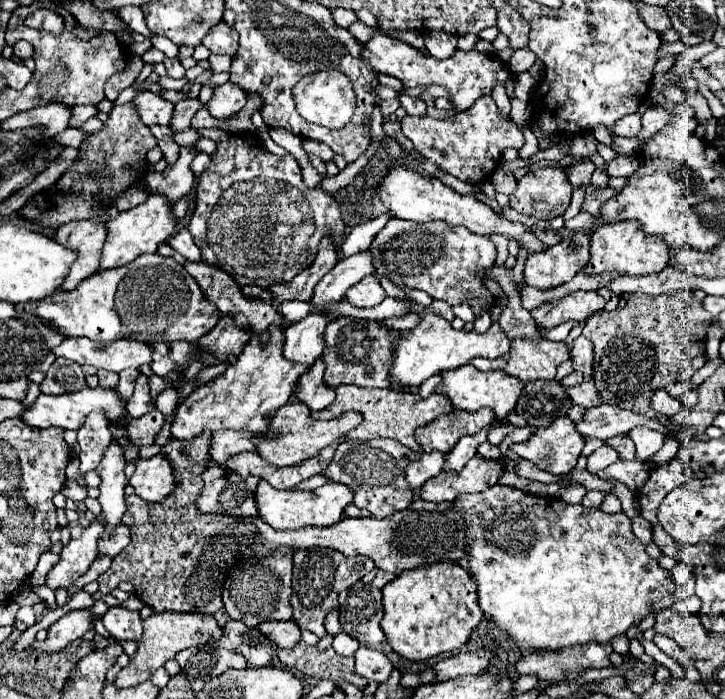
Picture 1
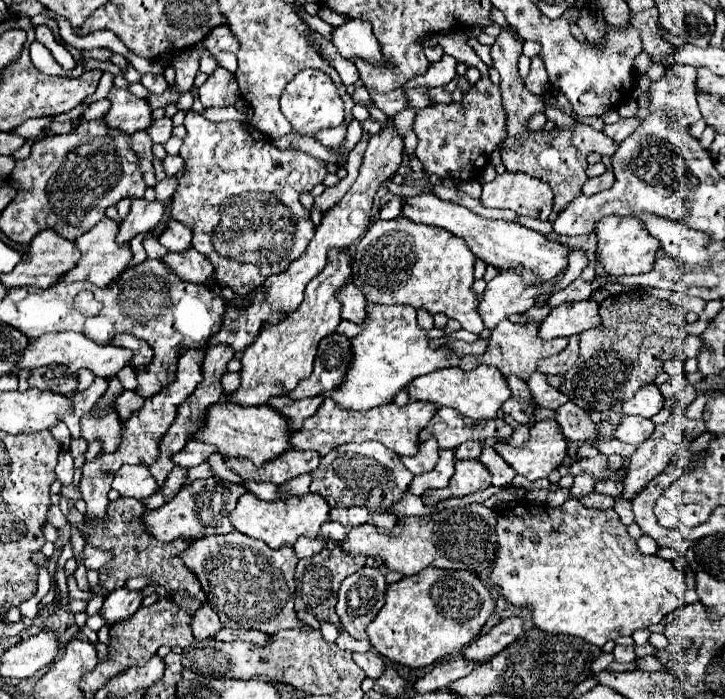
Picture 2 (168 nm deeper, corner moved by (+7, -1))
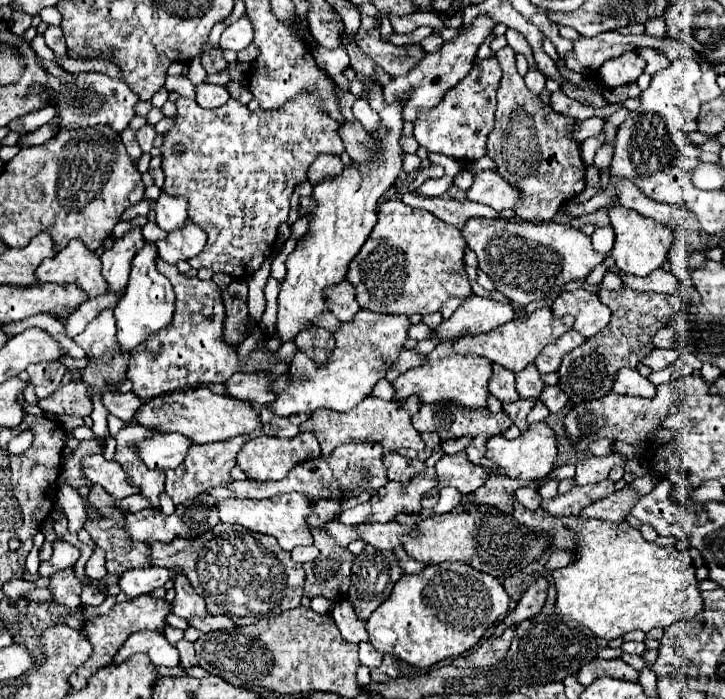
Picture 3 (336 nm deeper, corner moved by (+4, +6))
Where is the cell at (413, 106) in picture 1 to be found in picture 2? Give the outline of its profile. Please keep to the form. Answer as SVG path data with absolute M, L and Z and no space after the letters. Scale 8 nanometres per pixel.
M395 90L395 92L387 92L387 94L371 94L375 106L379 110L383 110L389 118L395 116L395 112L405 108L405 92L403 90Z

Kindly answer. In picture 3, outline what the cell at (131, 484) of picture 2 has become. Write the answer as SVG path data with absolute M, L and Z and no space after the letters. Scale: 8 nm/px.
M90 455L82 459L82 479L104 487L108 495L112 495L112 499L116 501L140 493L138 487L128 485L122 467L116 461L104 459L102 455Z

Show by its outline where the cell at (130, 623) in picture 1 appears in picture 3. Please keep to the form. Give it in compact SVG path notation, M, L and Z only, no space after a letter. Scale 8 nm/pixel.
M142 567L142 569L128 569L120 577L120 589L128 595L128 599L136 599L144 593L152 593L170 579L168 569L160 567Z

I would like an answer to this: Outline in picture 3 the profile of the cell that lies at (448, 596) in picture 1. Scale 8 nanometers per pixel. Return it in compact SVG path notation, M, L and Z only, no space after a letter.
M438 563L438 565L424 567L424 571L420 571L416 575L402 575L400 583L396 583L396 587L392 589L392 595L366 621L366 631L370 635L370 643L374 645L374 649L380 649L382 653L390 653L390 655L406 661L412 667L432 667L438 661L444 661L444 659L450 659L450 657L460 657L466 651L470 651L482 639L482 635L486 633L486 629L492 627L498 621L498 617L506 613L506 609L508 609L508 595L504 591L504 587L498 583L498 579L494 579L488 573L480 573L480 571L476 571L476 569L472 569L470 565L464 565L464 563Z

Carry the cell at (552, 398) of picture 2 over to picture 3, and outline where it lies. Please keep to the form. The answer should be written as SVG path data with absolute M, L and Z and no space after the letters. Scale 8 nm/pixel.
M530 363L524 371L516 373L516 389L520 397L538 397L544 389L544 383L540 379L540 373L534 363Z

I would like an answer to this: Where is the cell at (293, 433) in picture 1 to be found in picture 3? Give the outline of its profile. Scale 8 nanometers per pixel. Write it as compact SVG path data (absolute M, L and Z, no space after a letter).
M206 387L176 391L168 395L160 395L156 399L148 399L134 415L138 425L154 429L158 433L180 433L188 437L192 443L204 445L212 441L224 441L236 435L260 433L260 419L258 409L246 401L230 399L228 395L216 395Z

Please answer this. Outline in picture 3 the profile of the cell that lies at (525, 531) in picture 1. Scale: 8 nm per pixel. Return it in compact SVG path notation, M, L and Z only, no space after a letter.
M524 507L514 511L514 519L552 535L554 545L550 551L572 549L578 553L578 561L552 573L558 591L556 613L570 615L596 637L610 641L634 629L644 633L654 627L666 629L676 621L694 619L704 609L696 567L688 549L680 551L676 545L660 547L650 543L628 523L616 525L602 519L580 519L576 515L552 517L542 509L528 511Z

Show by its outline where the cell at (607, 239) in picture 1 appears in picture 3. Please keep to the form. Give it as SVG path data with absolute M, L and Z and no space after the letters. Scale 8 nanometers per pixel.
M620 205L610 209L610 223L614 225L614 231L616 231L616 241L614 241L610 255L614 257L616 267L620 271L644 277L644 275L650 275L654 269L662 267L662 263L666 261L668 249L676 239L674 231L664 227L662 223L656 223L654 219L642 217L640 213L626 209L626 207L620 207Z

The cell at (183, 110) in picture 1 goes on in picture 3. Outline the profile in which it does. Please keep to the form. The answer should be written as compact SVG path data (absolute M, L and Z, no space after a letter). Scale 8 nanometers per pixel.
M144 125L144 127L140 127L136 131L136 141L138 141L142 153L150 153L154 139L156 139L156 133L154 133L154 127L152 125Z

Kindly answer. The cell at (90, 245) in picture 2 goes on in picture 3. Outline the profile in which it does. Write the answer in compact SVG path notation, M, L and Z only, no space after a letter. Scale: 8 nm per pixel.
M74 239L56 257L44 259L36 269L36 285L56 283L78 285L88 299L94 299L106 291L106 279L100 273L100 259Z

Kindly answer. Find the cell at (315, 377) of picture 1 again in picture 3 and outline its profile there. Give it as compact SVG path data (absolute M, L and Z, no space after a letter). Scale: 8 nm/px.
M262 405L258 411L258 417L262 421L262 433L268 437L280 437L280 439L292 439L300 433L300 423L304 423L310 415L292 415L292 417L276 417L270 407Z

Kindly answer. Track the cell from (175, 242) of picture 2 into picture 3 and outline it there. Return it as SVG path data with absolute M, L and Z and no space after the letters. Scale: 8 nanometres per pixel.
M160 193L160 197L156 199L154 211L156 211L156 223L164 231L180 229L188 219L188 203L186 203L186 199L170 197L170 195L164 195L164 193Z

